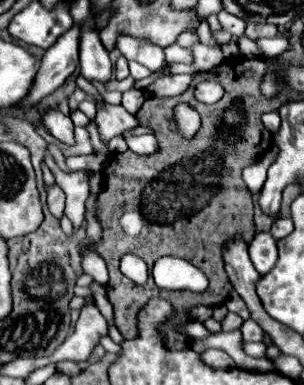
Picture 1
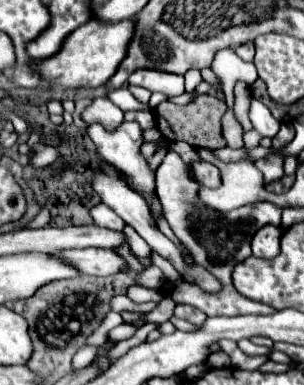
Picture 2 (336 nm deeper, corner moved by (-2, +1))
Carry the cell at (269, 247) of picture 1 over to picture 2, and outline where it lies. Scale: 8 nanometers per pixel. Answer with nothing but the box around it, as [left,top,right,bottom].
[252,226,280,258]

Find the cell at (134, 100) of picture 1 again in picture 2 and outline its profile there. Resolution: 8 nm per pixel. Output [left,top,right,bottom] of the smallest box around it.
[126,110,156,130]

